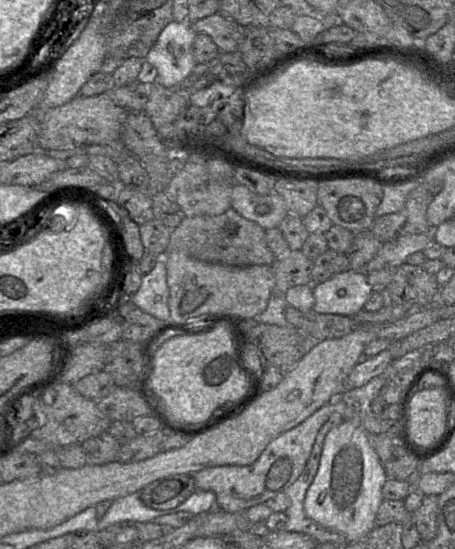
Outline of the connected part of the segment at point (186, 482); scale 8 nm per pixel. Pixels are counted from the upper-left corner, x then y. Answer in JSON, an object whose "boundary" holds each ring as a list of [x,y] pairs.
{"boundary":[[[173,474],[158,479],[139,491],[142,503],[153,510],[170,510],[196,492],[195,474]]]}

